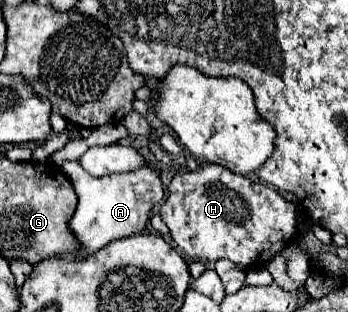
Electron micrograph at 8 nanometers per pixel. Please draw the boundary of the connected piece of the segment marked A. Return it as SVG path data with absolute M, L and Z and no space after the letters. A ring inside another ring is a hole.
M70 160L62 164L62 170L78 194L76 212L68 222L74 238L80 244L80 250L74 254L76 258L90 256L92 252L104 248L112 240L120 240L144 232L154 206L160 204L164 198L162 182L154 166L140 168L136 172L126 172L126 174L112 174L104 178L90 176L80 166L80 162L70 162Z

